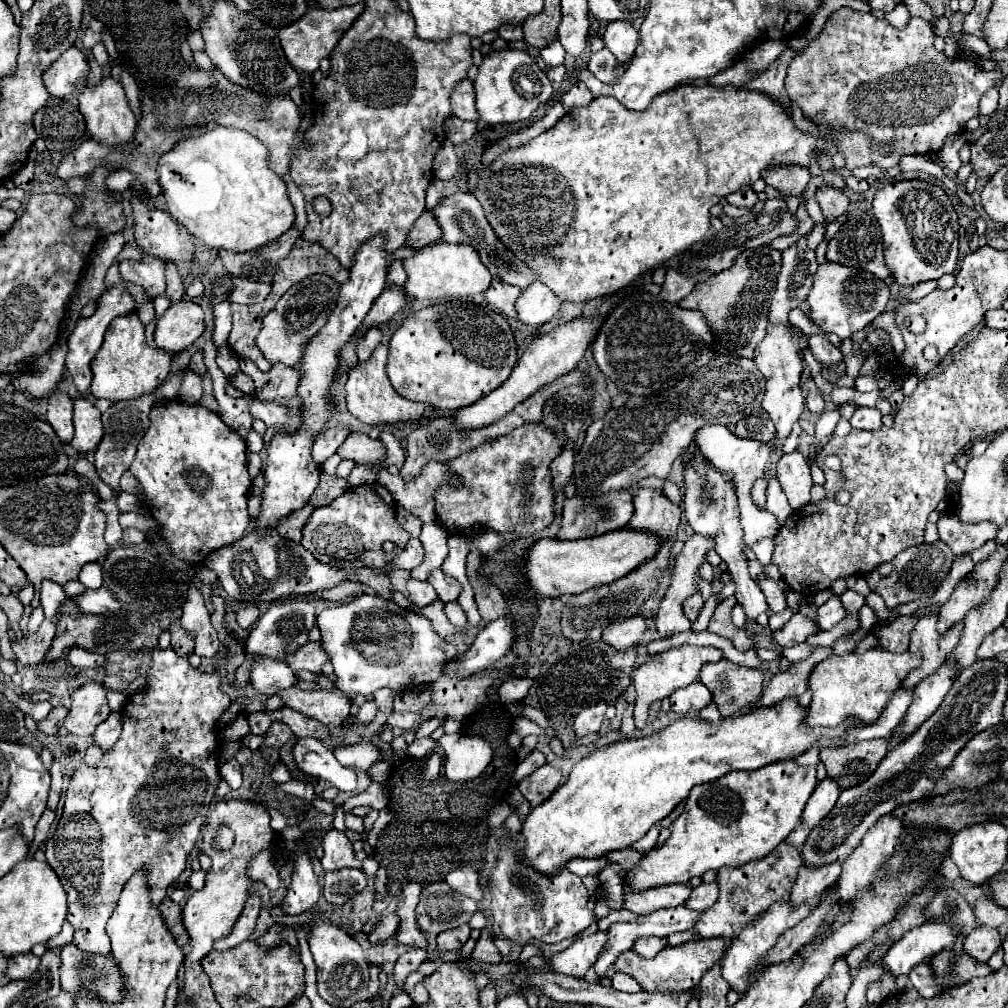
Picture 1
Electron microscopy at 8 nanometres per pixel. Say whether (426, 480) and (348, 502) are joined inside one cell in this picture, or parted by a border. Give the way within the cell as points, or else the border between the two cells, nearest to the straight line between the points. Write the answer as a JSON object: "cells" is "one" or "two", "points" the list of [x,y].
{"cells":"two","points":[[377,483],[383,484],[390,491],[390,494],[394,497],[395,503],[397,504],[398,508]]}

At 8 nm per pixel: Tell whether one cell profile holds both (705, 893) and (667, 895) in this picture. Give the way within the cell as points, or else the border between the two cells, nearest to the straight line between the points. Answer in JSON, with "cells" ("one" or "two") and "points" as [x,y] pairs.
{"cells":"two","points":[[685,906],[686,902],[688,902],[688,900],[690,899],[693,889]]}

